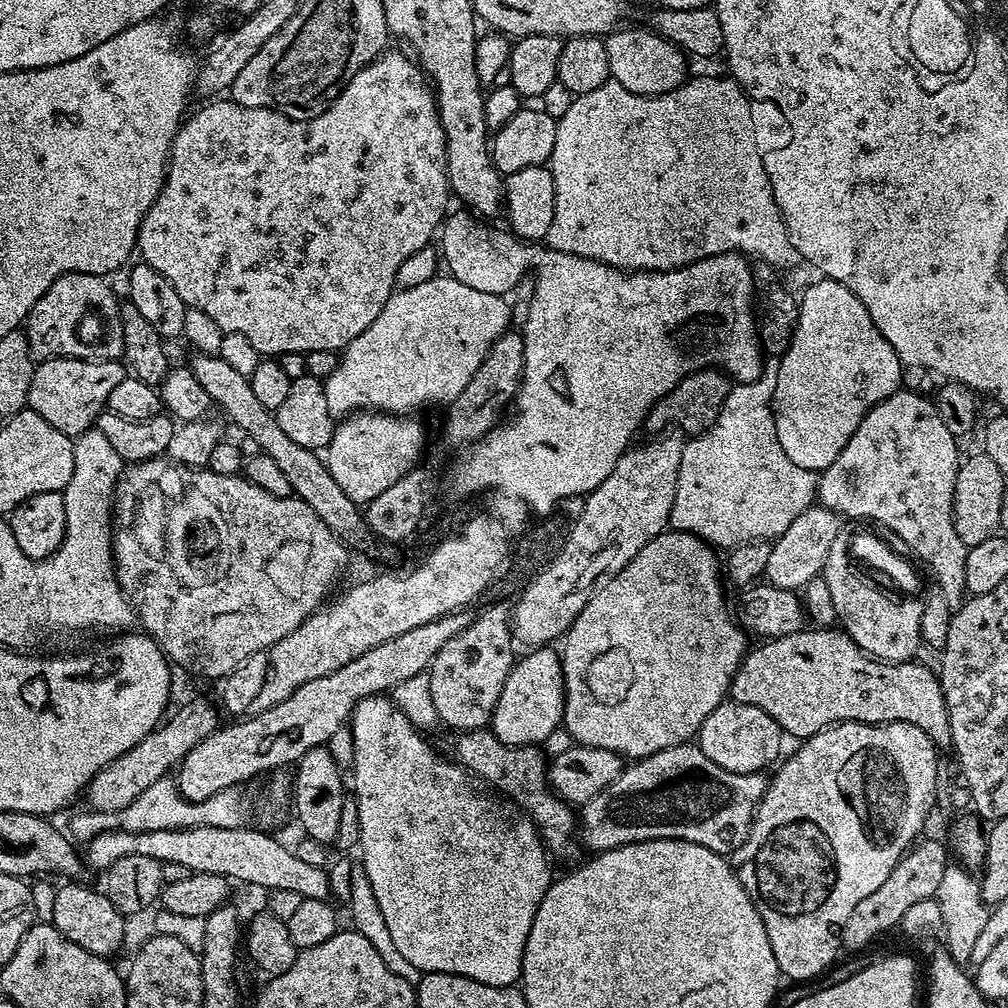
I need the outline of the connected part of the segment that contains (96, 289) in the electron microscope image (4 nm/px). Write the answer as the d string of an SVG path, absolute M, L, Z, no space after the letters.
M89 272L62 274L50 286L50 290L46 290L46 294L42 294L38 302L34 302L26 321L26 331L28 345L37 361L51 360L54 356L91 357L91 346L76 333L76 327L83 322L84 315L91 308L97 308L101 318L108 320L108 328L113 334L119 333L118 299L116 300L108 282L105 277L95 276Z

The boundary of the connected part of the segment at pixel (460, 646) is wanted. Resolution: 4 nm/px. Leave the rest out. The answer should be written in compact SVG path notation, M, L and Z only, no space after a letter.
M492 604L485 612L473 615L468 624L432 659L427 669L430 698L434 698L437 721L457 733L484 730L492 723L498 694L514 663L512 626L509 605Z

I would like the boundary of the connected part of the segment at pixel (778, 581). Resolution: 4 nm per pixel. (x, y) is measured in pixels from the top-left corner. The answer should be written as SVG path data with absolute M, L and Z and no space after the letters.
M813 506L802 510L790 526L780 536L771 541L770 560L766 563L763 575L767 583L796 592L804 588L812 579L819 577L826 566L826 558L830 554L830 546L841 539L840 523L842 517L823 506Z

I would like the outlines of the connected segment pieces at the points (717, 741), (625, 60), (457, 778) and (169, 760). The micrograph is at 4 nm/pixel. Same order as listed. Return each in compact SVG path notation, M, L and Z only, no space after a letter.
M731 698L725 699L724 703L719 704L708 715L698 733L702 754L706 754L710 762L718 762L722 770L730 770L734 774L763 773L764 768L771 769L781 759L780 739L782 733L778 722L774 722L774 718L766 714L766 710L758 710L758 706L740 704Z
M620 26L603 37L610 58L611 79L626 86L626 90L643 96L661 96L689 79L688 60L681 49L647 27L626 27Z
M399 710L393 711L392 720L368 720L364 724L364 728L351 729L352 733L352 758L350 761L350 769L352 768L352 776L350 772L350 784L356 787L356 797L354 803L356 806L356 813L358 814L358 822L360 823L360 843L358 845L358 852L364 855L362 865L366 874L369 876L370 886L373 887L374 897L378 900L378 907L381 910L382 917L386 920L386 927L390 930L390 935L393 939L394 945L398 946L398 951L412 962L414 966L421 969L423 973L426 972L445 972L446 974L454 974L455 976L465 976L474 982L482 982L486 986L498 986L499 988L513 987L520 979L520 971L522 970L522 962L524 961L524 947L526 946L526 938L530 938L530 926L534 922L534 914L538 914L538 906L542 902L542 898L546 894L546 890L554 879L552 868L548 865L550 861L550 853L544 847L544 841L540 839L540 832L536 829L532 819L528 817L528 813L523 808L519 808L517 804L513 804L511 800L505 798L503 795L496 794L490 791L489 785L485 784L478 776L472 775L467 768L460 767L459 763L453 762L451 759L443 760L438 753L434 752L430 745L423 740L421 729L415 728L412 724L412 719Z
M208 700L186 701L173 716L171 713L153 732L146 734L142 742L138 742L133 748L126 750L126 754L114 758L114 762L98 770L98 774L94 774L86 789L87 807L97 812L123 813L124 809L129 808L138 798L138 794L146 790L146 786L152 786L154 782L165 779L180 761L186 758L186 754L190 754L190 750L194 750L194 746L202 742L202 738L214 734L216 729L221 727L221 713L217 705L213 704Z

